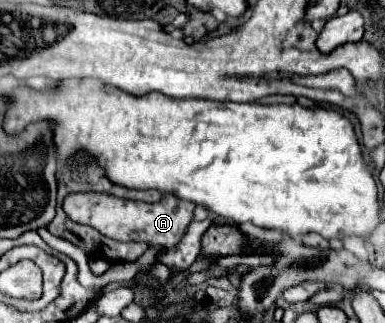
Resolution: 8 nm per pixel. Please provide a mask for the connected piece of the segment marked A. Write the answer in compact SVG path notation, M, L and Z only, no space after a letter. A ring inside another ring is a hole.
M72 193L64 199L66 215L82 225L90 225L98 229L102 235L116 239L116 241L146 241L152 247L162 245L166 249L174 247L182 235L186 233L188 223L192 221L194 203L186 203L176 199L174 195L164 195L158 203L144 203L144 201L128 201L120 197L112 197L108 193Z

